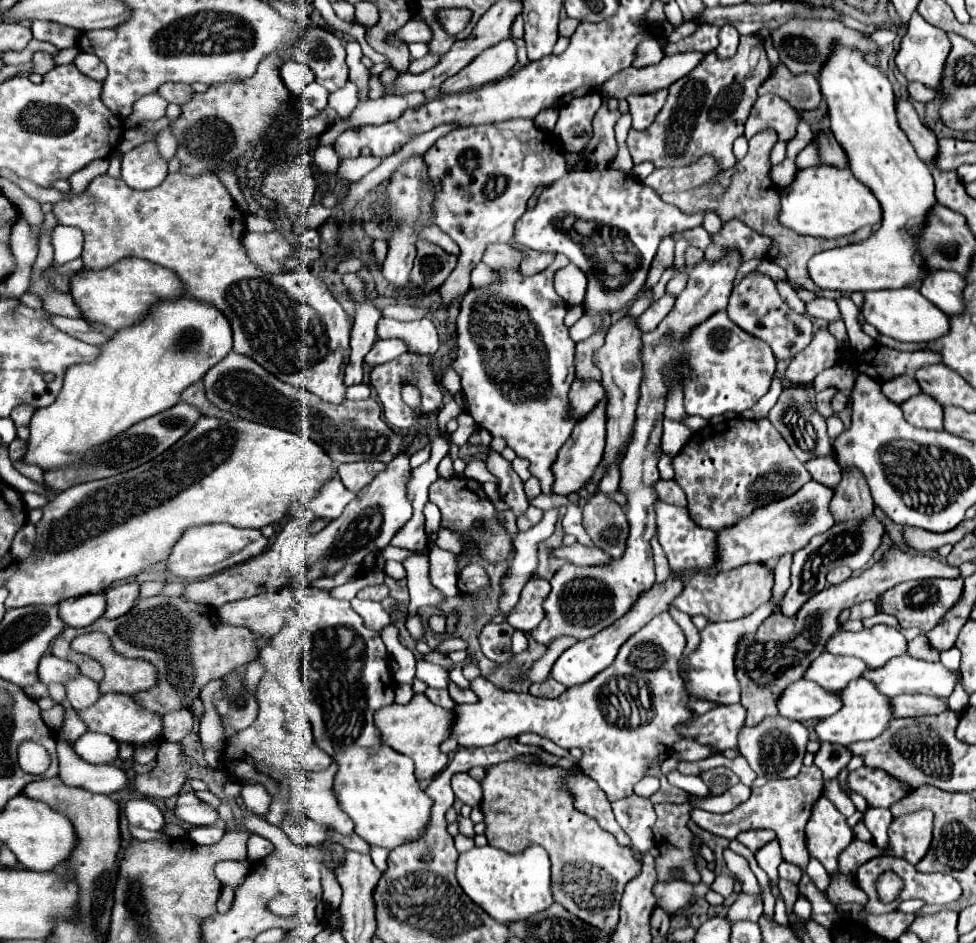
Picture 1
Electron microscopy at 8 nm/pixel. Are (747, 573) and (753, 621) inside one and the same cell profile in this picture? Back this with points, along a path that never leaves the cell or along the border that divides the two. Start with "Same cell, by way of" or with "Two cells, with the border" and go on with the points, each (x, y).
Two cells, with the border (709, 623), (736, 621), (747, 618), (762, 604), (770, 602), (775, 584), (774, 566)

